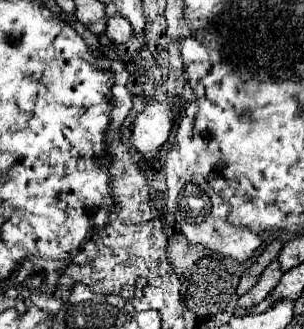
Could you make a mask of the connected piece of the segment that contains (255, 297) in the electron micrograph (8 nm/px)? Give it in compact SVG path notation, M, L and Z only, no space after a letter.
M273 261L273 263L263 271L261 279L257 281L257 285L255 285L249 293L245 293L243 297L239 297L237 305L243 307L243 309L249 309L249 307L261 303L261 301L271 293L271 289L275 289L275 285L279 283L281 275L283 275L283 271L281 271L281 267L279 267L279 261Z

